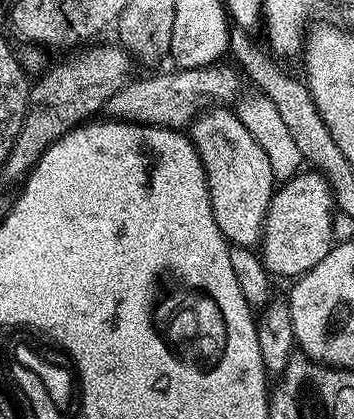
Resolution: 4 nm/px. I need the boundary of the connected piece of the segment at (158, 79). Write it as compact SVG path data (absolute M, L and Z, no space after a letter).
M220 62L207 68L163 72L160 76L147 76L144 80L132 78L117 94L113 94L113 98L105 102L102 111L110 119L123 120L126 124L154 124L156 128L186 129L208 106L230 105L230 100L234 101L240 95L240 73L230 66L227 62Z

